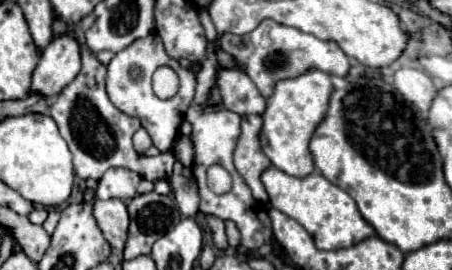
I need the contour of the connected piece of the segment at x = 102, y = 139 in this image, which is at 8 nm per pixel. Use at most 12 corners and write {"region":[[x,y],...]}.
{"region":[[83,45],[79,75],[49,111],[77,177],[109,167],[169,181],[174,154],[133,149],[141,123],[105,91],[105,65]]}

